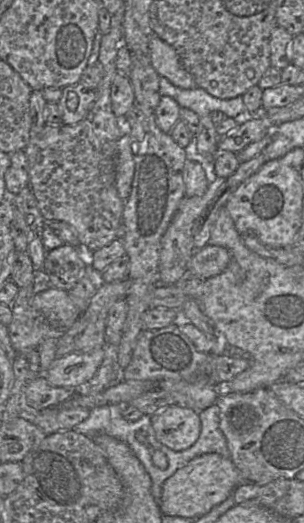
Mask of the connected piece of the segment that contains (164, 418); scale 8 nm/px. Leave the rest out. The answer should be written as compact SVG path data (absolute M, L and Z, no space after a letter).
M178 404L170 405L151 416L156 439L173 451L191 447L201 432L199 412Z

